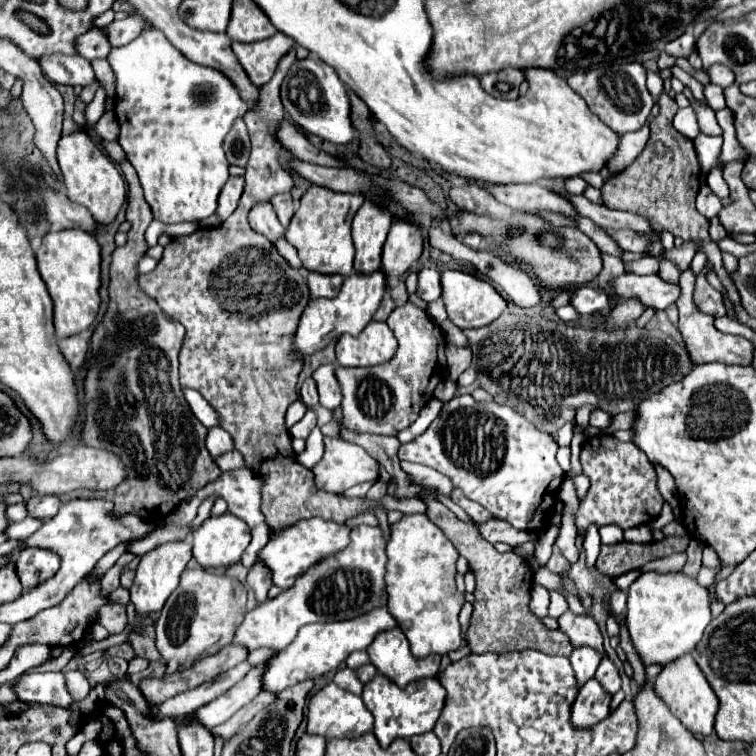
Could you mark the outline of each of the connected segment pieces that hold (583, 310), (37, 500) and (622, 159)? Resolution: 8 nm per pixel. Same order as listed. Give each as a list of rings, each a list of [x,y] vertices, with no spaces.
[[[583,286],[583,288],[573,288],[571,292],[571,300],[569,304],[581,314],[581,316],[587,316],[587,314],[593,314],[593,312],[599,312],[601,308],[607,308],[607,296],[591,286]]]
[[[31,496],[27,500],[27,512],[31,518],[37,518],[37,520],[47,520],[51,516],[55,516],[55,512],[59,510],[61,502],[57,496]]]
[[[647,120],[647,124],[641,130],[629,132],[629,134],[625,134],[621,138],[619,152],[611,158],[609,172],[615,174],[615,170],[611,170],[611,168],[625,168],[625,166],[629,166],[641,154],[641,150],[647,144],[647,140],[649,140],[649,120]]]

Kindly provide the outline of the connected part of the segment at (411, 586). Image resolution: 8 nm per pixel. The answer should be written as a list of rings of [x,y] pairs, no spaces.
[[[405,514],[399,522],[391,524],[391,536],[387,542],[387,608],[391,616],[397,620],[397,626],[405,632],[411,644],[411,652],[417,658],[425,658],[431,652],[447,654],[463,646],[461,626],[459,626],[459,610],[465,604],[465,596],[455,588],[456,562],[459,558],[455,546],[445,538],[445,534],[425,516],[425,514]]]

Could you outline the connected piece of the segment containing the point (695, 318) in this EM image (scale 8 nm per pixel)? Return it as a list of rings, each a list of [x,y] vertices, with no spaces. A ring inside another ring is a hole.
[[[687,268],[681,274],[681,292],[679,300],[675,302],[679,308],[679,330],[683,334],[685,346],[693,358],[695,364],[705,364],[705,362],[723,362],[723,364],[739,364],[739,366],[749,366],[753,360],[753,344],[745,340],[743,336],[733,336],[733,334],[723,334],[713,326],[713,316],[701,312],[693,304],[693,290],[695,290],[695,274],[691,268]]]

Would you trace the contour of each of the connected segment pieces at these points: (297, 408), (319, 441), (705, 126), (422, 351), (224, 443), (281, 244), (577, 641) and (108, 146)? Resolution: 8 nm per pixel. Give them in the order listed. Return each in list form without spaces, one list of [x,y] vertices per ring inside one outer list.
[[[297,400],[295,404],[291,404],[289,410],[287,410],[287,416],[285,416],[285,424],[287,424],[287,428],[291,428],[295,422],[299,422],[299,420],[303,418],[305,412],[307,412],[307,408],[305,408],[305,404],[303,404],[301,400]]]
[[[315,428],[309,434],[309,438],[305,442],[305,450],[297,456],[297,460],[305,468],[313,468],[321,460],[321,456],[323,456],[323,434],[319,432],[319,428]]]
[[[686,87],[686,89],[683,90],[683,93],[689,98],[691,106],[696,112],[700,131],[707,135],[721,136],[722,130],[717,124],[715,112],[709,106],[701,106],[701,104],[695,102],[689,88]]]
[[[405,302],[403,306],[395,308],[387,320],[389,328],[393,330],[395,338],[399,340],[399,348],[397,354],[379,366],[371,366],[371,368],[337,368],[337,380],[341,384],[343,390],[343,422],[349,430],[353,432],[369,432],[369,434],[383,434],[383,436],[397,436],[397,432],[401,432],[403,428],[411,426],[417,416],[419,410],[431,400],[435,386],[441,382],[441,376],[445,374],[445,336],[441,332],[441,328],[437,324],[433,324],[433,320],[427,316],[425,310],[421,310],[419,306]]]
[[[209,428],[209,434],[207,434],[207,450],[211,452],[213,458],[219,458],[221,454],[225,454],[229,450],[235,450],[235,446],[233,446],[231,436],[223,428]]]
[[[283,236],[283,238],[279,238],[279,240],[275,242],[275,246],[277,246],[279,254],[281,254],[285,260],[289,260],[289,264],[291,264],[291,266],[295,266],[295,268],[297,268],[297,266],[299,266],[299,268],[303,268],[303,266],[301,266],[301,260],[297,258],[297,250],[295,250],[287,240],[285,240],[285,236]]]
[[[567,610],[563,616],[559,616],[559,630],[565,632],[575,648],[579,646],[591,646],[599,652],[603,652],[603,638],[599,632],[599,626],[589,614],[573,614]]]
[[[103,140],[103,148],[110,156],[110,158],[117,163],[121,162],[121,160],[126,159],[125,152],[118,142],[108,142],[106,140]]]

